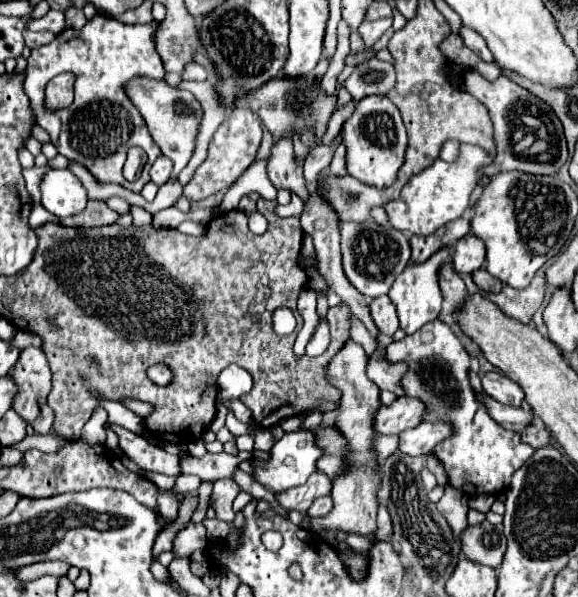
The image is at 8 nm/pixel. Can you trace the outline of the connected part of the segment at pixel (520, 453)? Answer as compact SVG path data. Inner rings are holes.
M441 319L425 323L425 327L413 335L391 343L387 347L387 359L405 361L409 365L409 371L401 381L407 395L419 397L429 409L435 409L433 419L453 423L455 433L433 449L449 475L449 485L467 495L497 495L505 491L511 483L511 475L533 455L533 447L521 441L519 431L499 427L499 423L487 415L485 407L477 403L467 377L471 359L453 331Z

